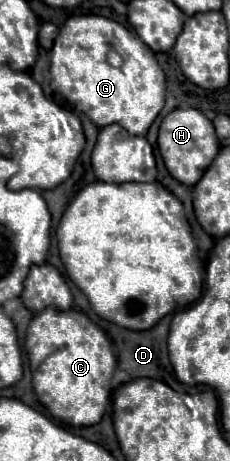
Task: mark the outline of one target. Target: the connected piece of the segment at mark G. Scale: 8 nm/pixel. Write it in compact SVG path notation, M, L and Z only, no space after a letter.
M72 16L66 20L52 48L50 74L52 90L64 96L75 112L86 114L98 128L116 122L130 134L144 136L164 106L166 80L164 72L160 72L154 52L128 28L104 16Z

